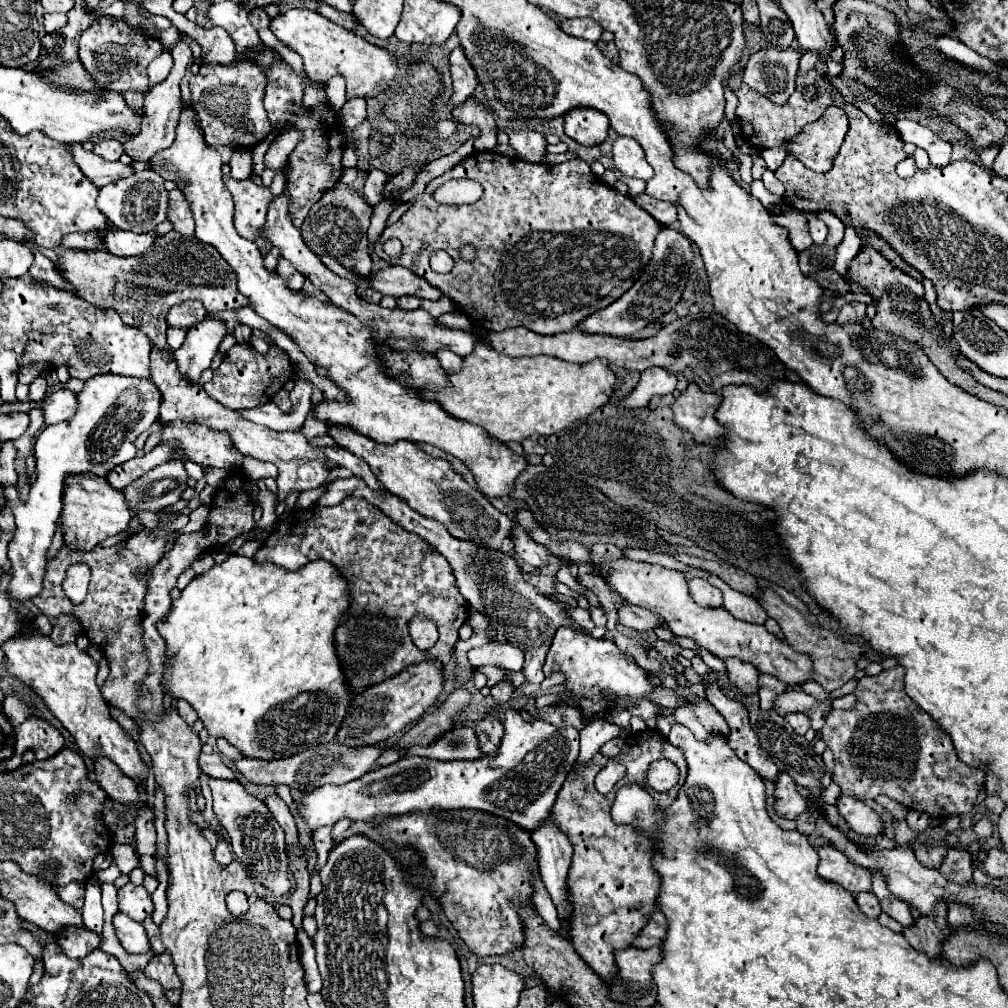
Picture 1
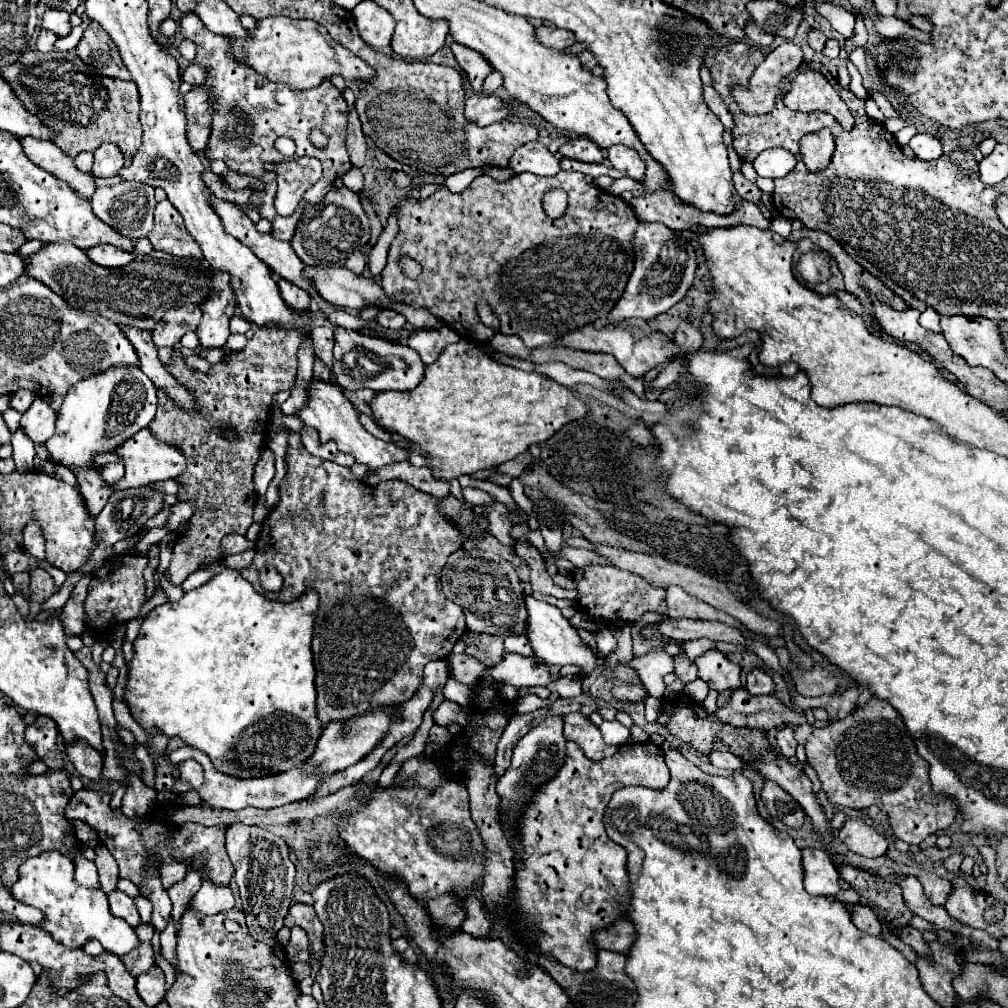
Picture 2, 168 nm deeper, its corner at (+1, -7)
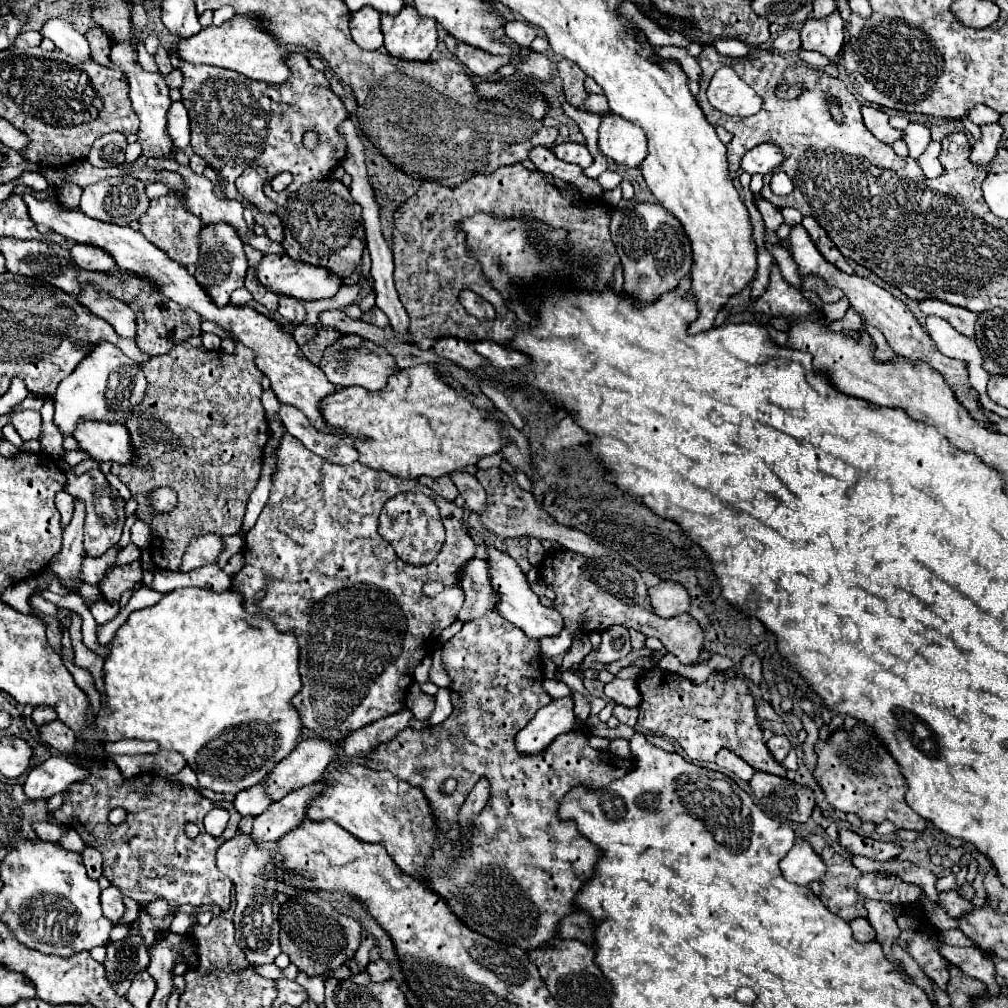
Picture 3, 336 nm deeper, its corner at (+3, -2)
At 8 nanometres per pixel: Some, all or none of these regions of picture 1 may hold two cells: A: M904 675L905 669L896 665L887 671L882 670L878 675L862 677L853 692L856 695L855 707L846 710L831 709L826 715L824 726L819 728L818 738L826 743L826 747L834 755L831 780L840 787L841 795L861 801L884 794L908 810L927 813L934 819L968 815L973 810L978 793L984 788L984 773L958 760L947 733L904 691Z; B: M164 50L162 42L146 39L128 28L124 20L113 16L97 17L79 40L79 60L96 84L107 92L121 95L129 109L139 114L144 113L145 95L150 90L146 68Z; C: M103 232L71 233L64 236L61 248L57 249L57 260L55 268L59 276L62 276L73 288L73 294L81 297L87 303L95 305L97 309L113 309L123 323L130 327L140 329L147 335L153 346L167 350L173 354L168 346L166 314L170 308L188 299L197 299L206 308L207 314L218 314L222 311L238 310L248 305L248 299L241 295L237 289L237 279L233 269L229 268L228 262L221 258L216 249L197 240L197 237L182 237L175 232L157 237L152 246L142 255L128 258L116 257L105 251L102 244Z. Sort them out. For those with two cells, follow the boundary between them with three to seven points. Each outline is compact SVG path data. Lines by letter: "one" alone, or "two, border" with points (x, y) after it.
A: one
B: two, border (146, 92), (128, 89), (123, 90), (119, 94)
C: two, border (61, 248), (99, 248), (104, 250)

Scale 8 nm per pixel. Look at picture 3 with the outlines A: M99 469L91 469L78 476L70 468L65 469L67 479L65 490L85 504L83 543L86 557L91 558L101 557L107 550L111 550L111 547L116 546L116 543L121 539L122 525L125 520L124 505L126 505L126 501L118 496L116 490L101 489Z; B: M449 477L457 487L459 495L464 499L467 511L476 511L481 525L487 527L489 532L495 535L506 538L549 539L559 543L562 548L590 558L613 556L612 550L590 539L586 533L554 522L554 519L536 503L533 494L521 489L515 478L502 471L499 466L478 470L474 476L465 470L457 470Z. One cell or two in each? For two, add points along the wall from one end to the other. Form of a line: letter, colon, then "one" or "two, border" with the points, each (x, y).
A: one
B: two, border (474, 476), (486, 494), (485, 504), (478, 513)

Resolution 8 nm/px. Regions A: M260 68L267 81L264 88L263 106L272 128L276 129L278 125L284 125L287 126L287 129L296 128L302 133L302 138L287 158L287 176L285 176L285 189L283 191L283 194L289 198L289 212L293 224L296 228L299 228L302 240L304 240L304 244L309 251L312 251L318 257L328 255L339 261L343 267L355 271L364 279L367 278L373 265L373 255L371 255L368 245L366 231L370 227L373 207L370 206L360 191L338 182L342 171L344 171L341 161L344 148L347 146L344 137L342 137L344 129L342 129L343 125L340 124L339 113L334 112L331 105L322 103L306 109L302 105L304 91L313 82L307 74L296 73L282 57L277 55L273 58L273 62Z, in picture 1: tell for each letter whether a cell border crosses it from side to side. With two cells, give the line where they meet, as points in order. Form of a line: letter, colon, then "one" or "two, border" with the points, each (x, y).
A: two, border (339, 183), (334, 184), (309, 209), (299, 227)

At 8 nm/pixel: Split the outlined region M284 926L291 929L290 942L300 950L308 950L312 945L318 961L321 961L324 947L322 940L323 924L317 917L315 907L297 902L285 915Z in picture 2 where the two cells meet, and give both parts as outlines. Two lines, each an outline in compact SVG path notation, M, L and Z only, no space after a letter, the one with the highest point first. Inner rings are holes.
M301 902L292 904L289 913L285 915L284 926L291 929L294 925L301 926L307 931L310 944L320 962L324 952L322 940L324 927L319 921L319 917L317 917L315 907Z
M294 925L291 928L291 934L290 934L290 942L292 945L296 947L296 949L300 950L308 950L310 941L307 935L307 931L304 930L304 928L301 928L301 926Z

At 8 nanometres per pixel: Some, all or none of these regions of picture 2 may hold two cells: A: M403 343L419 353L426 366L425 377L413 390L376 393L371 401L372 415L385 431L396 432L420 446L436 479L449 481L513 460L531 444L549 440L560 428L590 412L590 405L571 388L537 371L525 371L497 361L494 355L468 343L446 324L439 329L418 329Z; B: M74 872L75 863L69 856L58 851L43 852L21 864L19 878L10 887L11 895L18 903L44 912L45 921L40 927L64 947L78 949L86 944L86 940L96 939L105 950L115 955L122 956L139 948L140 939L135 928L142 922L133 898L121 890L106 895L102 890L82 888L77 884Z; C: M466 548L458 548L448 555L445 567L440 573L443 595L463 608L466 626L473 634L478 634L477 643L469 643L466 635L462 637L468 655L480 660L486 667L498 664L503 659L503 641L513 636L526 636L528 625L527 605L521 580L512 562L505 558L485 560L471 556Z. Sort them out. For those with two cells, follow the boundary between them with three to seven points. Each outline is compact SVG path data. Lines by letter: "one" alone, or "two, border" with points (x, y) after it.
A: two, border (461, 340), (449, 343), (434, 362), (426, 366)
B: two, border (108, 895), (107, 901), (110, 912), (124, 919), (134, 928)
C: two, border (478, 634), (486, 632), (492, 635), (505, 634), (508, 636)

